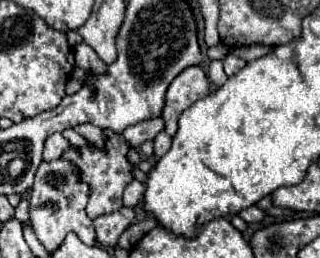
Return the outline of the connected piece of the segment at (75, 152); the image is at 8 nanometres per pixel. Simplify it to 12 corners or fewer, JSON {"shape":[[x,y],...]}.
{"shape":[[104,131],[106,151],[70,147],[62,157],[90,185],[90,219],[118,211],[132,181],[128,143]]}

